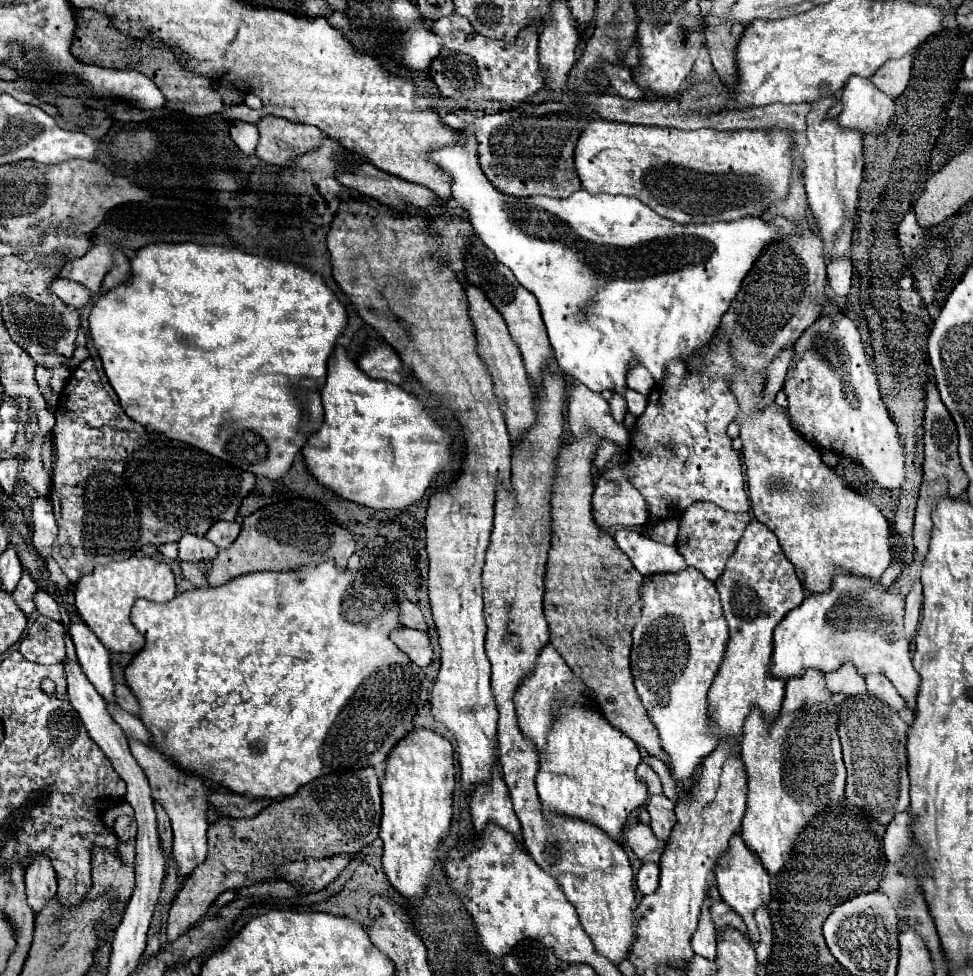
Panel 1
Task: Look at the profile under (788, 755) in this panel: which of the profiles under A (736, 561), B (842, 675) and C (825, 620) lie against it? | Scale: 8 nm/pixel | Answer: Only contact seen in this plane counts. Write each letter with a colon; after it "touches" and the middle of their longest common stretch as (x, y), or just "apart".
A: touches (762, 713)
B: touches (826, 684)
C: touches (805, 672)

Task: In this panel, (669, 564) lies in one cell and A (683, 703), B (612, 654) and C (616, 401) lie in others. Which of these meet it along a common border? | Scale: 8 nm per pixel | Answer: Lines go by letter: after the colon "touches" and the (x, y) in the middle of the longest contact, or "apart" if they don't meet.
A: touches (666, 572)
B: touches (627, 556)
C: apart

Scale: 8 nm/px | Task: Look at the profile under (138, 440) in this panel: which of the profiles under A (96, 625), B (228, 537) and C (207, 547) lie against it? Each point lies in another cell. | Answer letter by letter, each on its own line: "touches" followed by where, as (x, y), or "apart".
A: touches (104, 563)
B: touches (218, 521)
C: touches (192, 534)

